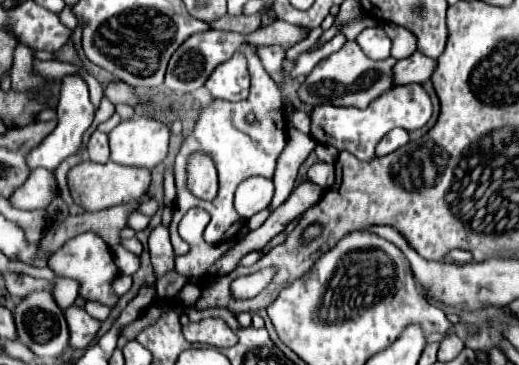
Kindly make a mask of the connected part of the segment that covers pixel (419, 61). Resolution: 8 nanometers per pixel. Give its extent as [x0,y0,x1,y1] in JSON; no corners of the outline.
[396,52,436,86]

